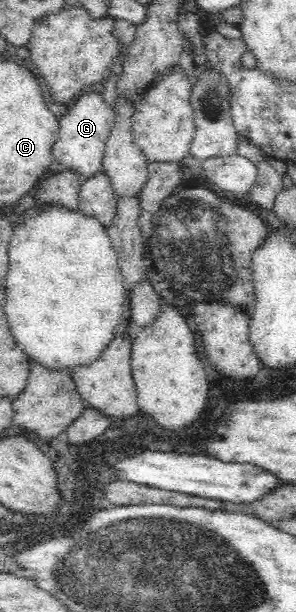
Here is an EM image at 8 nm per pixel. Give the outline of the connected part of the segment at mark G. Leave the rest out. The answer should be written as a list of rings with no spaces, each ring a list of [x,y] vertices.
[[[100,93],[82,95],[74,107],[58,118],[59,131],[54,141],[53,153],[57,162],[64,167],[77,171],[84,177],[92,177],[100,171],[107,137],[110,137],[111,125],[114,124],[114,110],[104,102]]]

